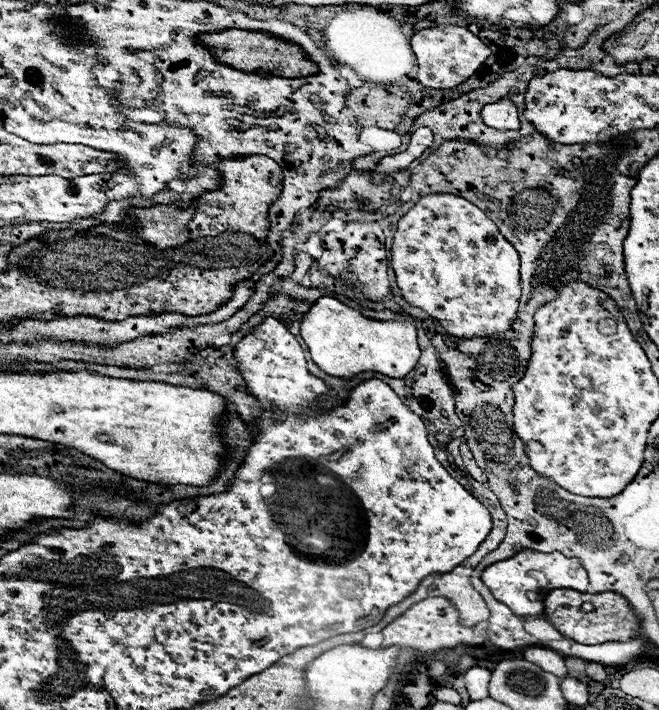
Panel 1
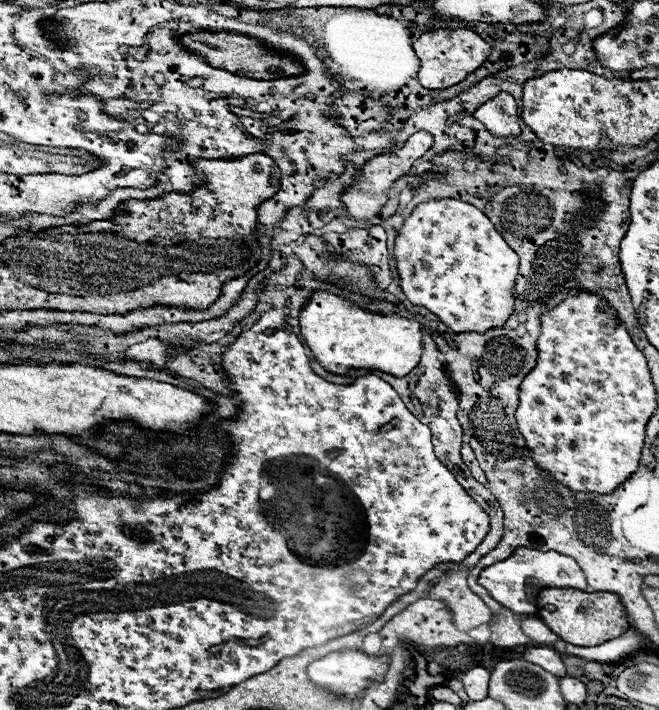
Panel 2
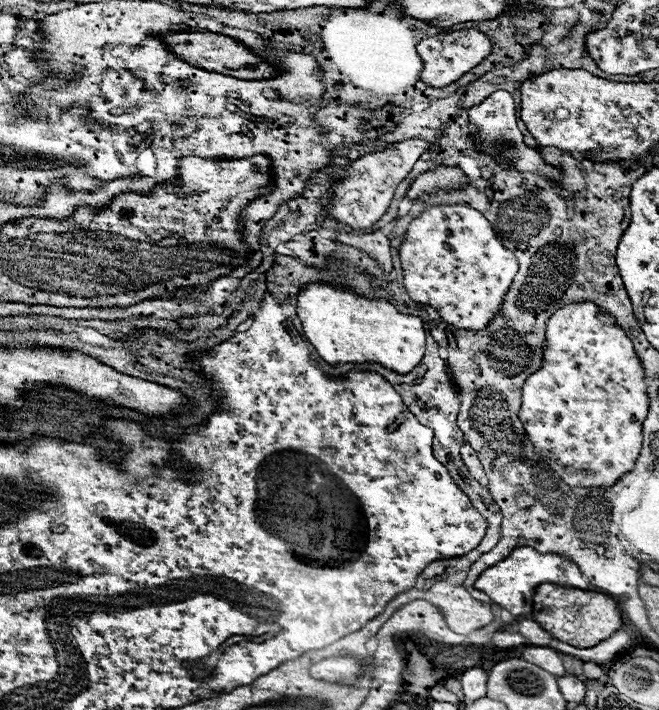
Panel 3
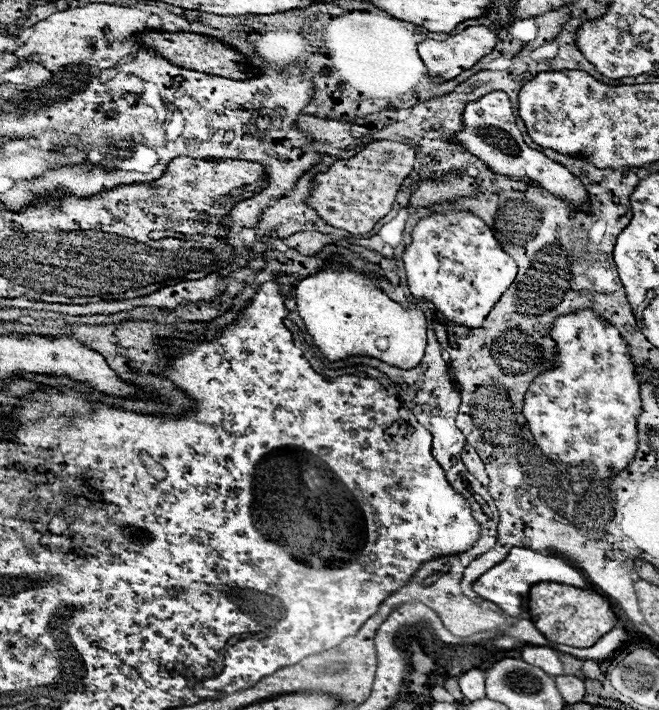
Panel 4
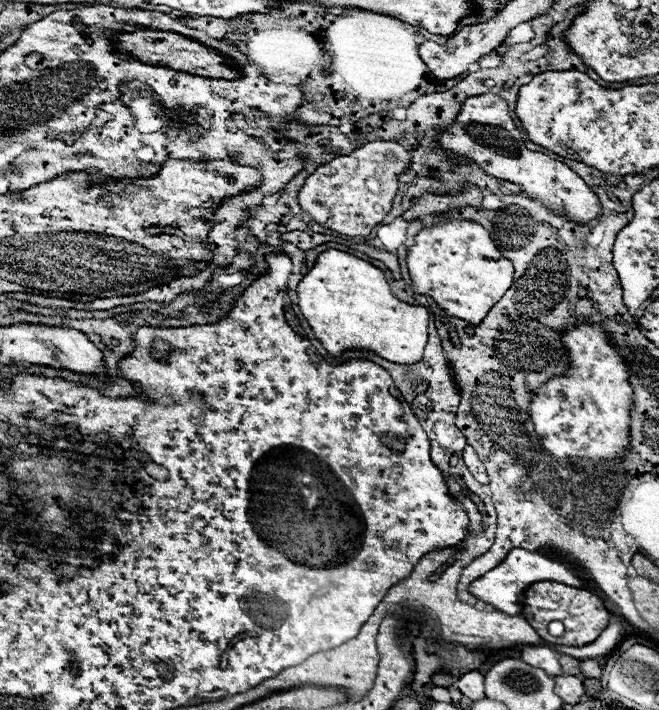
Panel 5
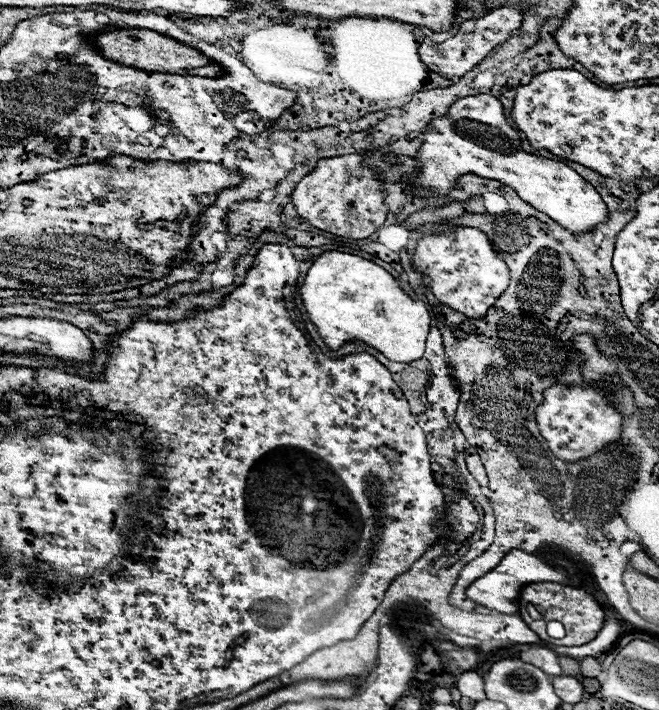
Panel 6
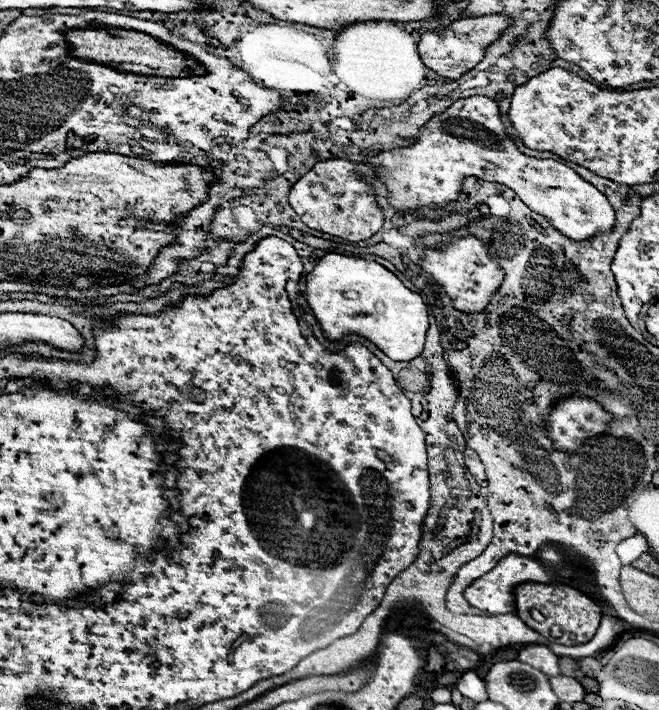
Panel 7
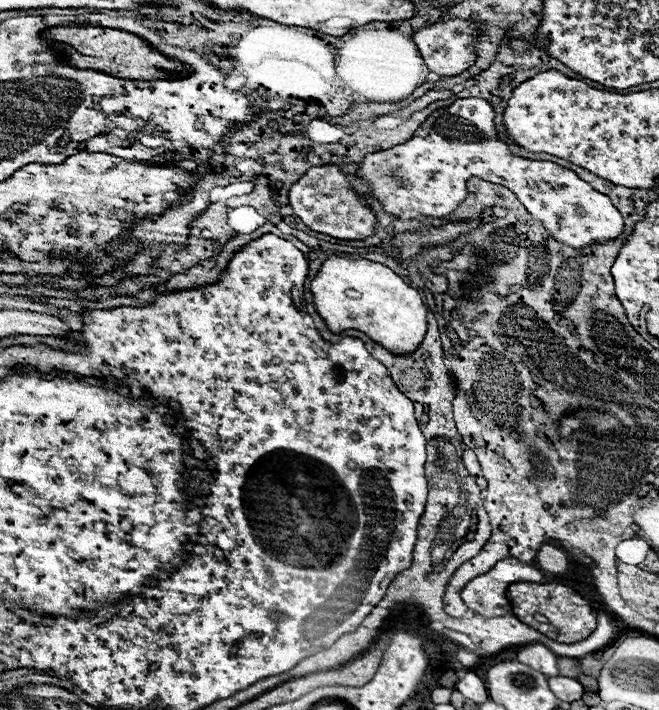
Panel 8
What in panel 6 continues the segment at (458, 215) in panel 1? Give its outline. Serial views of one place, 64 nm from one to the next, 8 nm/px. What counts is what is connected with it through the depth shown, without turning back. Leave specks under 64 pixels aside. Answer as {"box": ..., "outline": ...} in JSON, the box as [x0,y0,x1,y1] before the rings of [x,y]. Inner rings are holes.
{"box":[412,226,510,318],"outline":[[[456,226],[438,236],[420,238],[412,266],[424,274],[424,284],[432,288],[442,304],[448,304],[468,318],[484,316],[510,282],[510,270],[492,250],[486,234],[470,226]]]}

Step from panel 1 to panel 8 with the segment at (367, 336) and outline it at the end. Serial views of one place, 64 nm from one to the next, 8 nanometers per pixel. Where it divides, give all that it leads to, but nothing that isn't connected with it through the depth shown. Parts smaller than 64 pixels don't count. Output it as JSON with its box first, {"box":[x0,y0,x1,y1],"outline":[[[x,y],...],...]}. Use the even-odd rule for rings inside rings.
{"box":[310,256,426,354],"outline":[[[330,256],[310,282],[314,304],[334,334],[356,328],[394,354],[408,354],[426,334],[426,306],[418,290],[410,288],[394,270],[370,260]]]}

